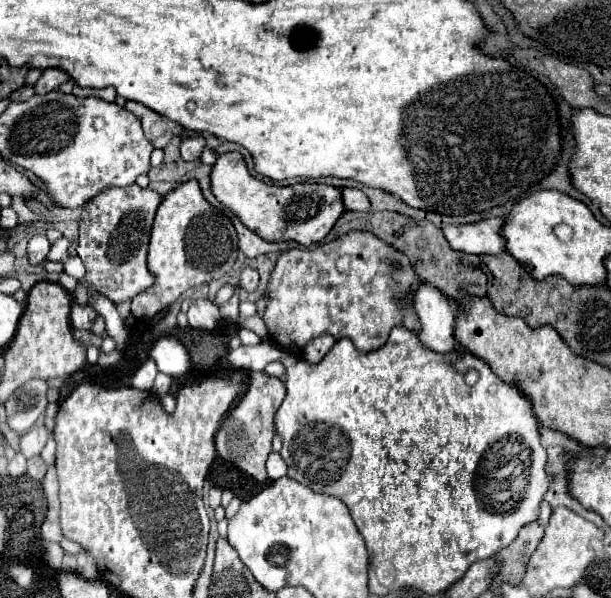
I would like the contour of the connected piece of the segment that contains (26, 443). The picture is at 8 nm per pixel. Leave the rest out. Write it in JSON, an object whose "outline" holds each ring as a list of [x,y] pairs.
{"outline":[[[43,424],[31,428],[31,430],[21,438],[21,442],[19,442],[21,452],[25,454],[25,458],[37,456],[37,454],[43,450],[45,442],[49,440],[49,436],[51,436],[51,430],[49,430],[47,426],[43,426]]]}

